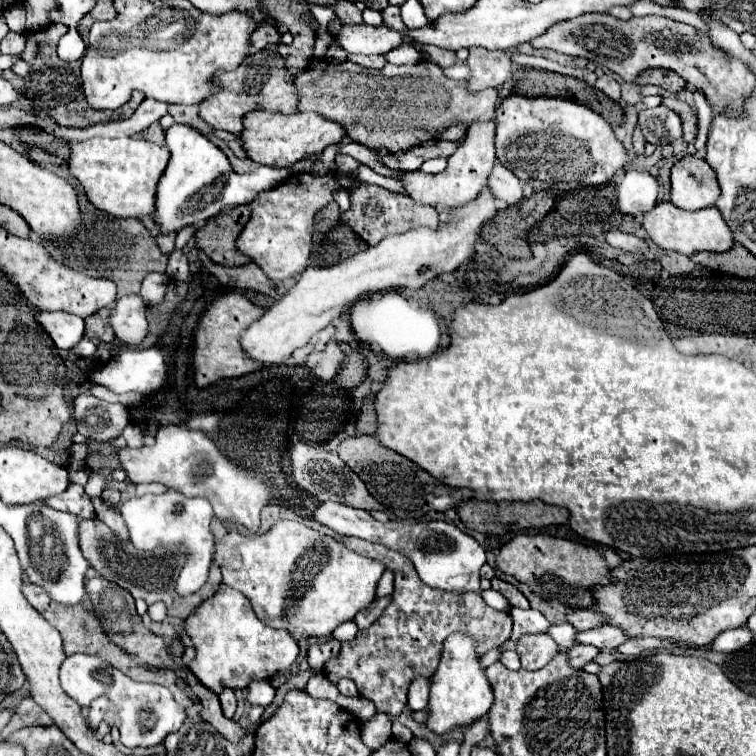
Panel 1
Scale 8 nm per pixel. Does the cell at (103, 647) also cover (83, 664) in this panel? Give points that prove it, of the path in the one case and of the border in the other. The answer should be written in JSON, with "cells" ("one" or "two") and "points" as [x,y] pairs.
{"cells":"two","points":[[67,656],[75,655],[76,653],[98,656],[133,679]]}

